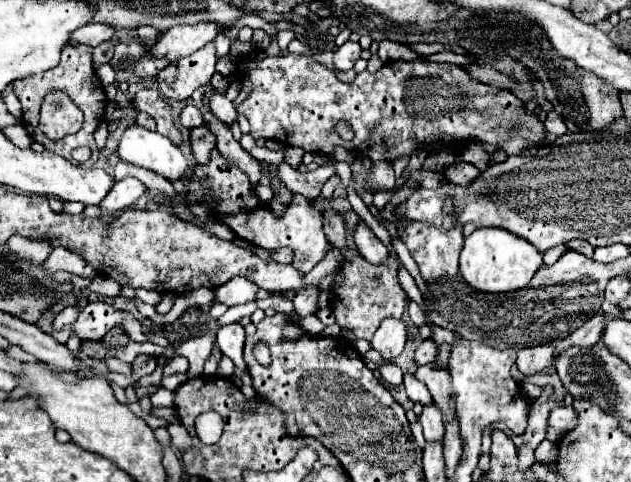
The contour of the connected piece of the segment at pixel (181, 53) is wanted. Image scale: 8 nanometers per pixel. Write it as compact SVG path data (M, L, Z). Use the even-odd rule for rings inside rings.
M198 23L198 25L182 25L172 27L162 35L158 45L152 49L154 57L166 59L166 61L178 61L182 57L188 57L190 53L198 51L206 43L214 41L220 33L222 25L218 23Z

